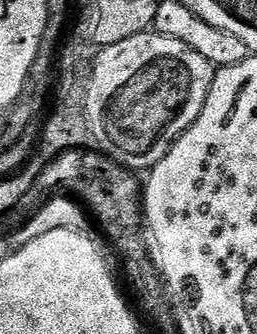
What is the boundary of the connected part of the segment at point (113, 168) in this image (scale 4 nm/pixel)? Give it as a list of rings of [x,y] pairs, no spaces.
[[[76,150],[73,152],[65,152],[63,155],[58,156],[56,160],[52,162],[49,172],[50,175],[55,175],[56,182],[63,187],[60,189],[66,190],[72,197],[82,201],[93,213],[93,216],[93,211],[95,211],[95,216],[99,219],[99,224],[103,227],[104,234],[111,239],[111,244],[116,248],[116,253],[118,253],[120,257],[125,255],[126,252],[145,250],[149,247],[148,241],[145,239],[145,216],[141,203],[141,184],[140,181],[139,184],[135,181],[136,173],[134,171],[124,168],[122,164],[115,163],[115,161],[106,154]]]

